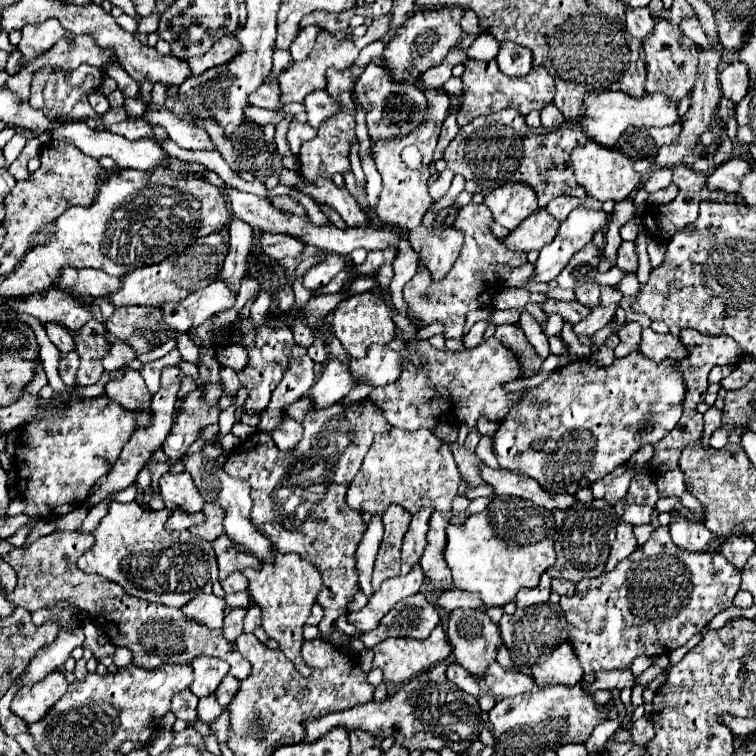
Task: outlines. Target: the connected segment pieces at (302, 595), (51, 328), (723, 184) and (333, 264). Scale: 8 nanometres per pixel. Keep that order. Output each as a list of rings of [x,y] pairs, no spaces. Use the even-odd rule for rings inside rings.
[[[276,552],[276,564],[262,564],[260,570],[246,568],[244,576],[250,580],[248,594],[254,604],[262,608],[262,628],[268,634],[270,640],[276,640],[280,650],[286,654],[286,658],[294,664],[294,668],[302,676],[310,676],[310,668],[304,664],[300,656],[300,646],[304,642],[302,638],[302,626],[306,624],[306,618],[310,616],[310,608],[316,602],[316,594],[320,590],[322,578],[316,566],[308,564],[308,560],[296,556],[296,554],[280,554]]]
[[[46,324],[46,334],[48,334],[50,342],[52,342],[62,354],[68,354],[68,352],[72,352],[72,350],[76,348],[70,332],[68,332],[64,326],[60,326],[60,324]]]
[[[728,160],[716,172],[708,176],[708,188],[718,188],[722,192],[738,192],[740,180],[750,172],[750,166],[742,166],[742,160]]]
[[[327,254],[325,259],[303,276],[304,287],[314,291],[326,286],[338,272],[346,268],[347,264],[345,257],[338,254]]]

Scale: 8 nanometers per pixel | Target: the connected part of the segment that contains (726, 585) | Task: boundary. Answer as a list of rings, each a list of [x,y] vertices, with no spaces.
[[[668,526],[656,528],[650,540],[612,572],[576,584],[572,598],[562,596],[560,606],[568,620],[570,642],[584,668],[582,688],[594,680],[592,664],[604,670],[626,670],[636,656],[660,656],[684,646],[722,610],[732,606],[740,590],[740,572],[720,554],[682,554],[672,544]]]

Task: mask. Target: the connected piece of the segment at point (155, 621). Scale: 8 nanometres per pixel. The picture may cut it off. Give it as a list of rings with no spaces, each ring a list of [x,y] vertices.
[[[56,530],[48,536],[38,538],[28,548],[10,550],[4,560],[16,570],[18,584],[14,592],[6,594],[6,598],[16,606],[26,608],[28,612],[36,612],[60,600],[72,602],[76,608],[90,616],[90,620],[108,636],[108,640],[116,648],[128,646],[128,650],[132,650],[132,664],[144,670],[156,670],[164,664],[192,664],[196,656],[214,656],[230,664],[230,676],[238,680],[250,676],[248,660],[240,656],[232,642],[224,640],[222,630],[204,628],[200,622],[188,620],[188,616],[180,614],[178,608],[132,598],[122,590],[120,584],[110,582],[102,576],[90,576],[80,572],[76,560],[88,548],[92,548],[92,542],[92,534],[84,534],[78,530]]]

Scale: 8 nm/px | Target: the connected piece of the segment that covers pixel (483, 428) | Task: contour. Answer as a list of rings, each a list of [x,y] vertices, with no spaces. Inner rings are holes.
[[[480,416],[478,418],[478,432],[480,434],[488,434],[488,436],[494,436],[496,434],[496,430],[498,430],[498,424],[496,422],[492,422],[492,420],[488,420],[486,416]]]

